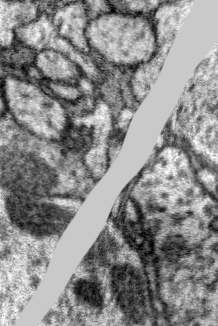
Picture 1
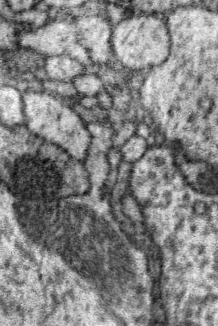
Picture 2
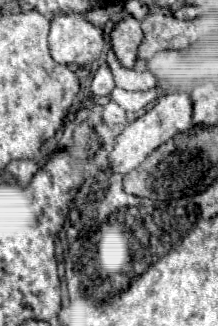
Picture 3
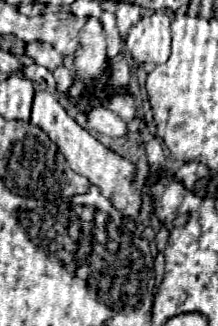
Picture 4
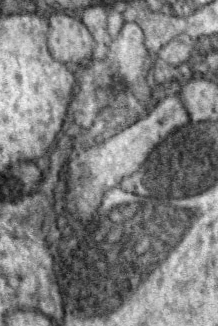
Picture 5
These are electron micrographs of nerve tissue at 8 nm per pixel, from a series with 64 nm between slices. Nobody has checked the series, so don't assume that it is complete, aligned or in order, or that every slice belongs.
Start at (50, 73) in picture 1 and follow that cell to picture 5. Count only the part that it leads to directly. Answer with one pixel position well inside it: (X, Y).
(180, 50)

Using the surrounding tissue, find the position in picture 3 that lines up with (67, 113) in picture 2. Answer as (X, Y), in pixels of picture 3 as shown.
(150, 115)

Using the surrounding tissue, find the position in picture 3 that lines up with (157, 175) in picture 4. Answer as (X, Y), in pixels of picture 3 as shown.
(60, 172)

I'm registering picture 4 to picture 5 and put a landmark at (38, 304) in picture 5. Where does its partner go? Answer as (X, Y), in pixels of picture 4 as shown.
(179, 302)

